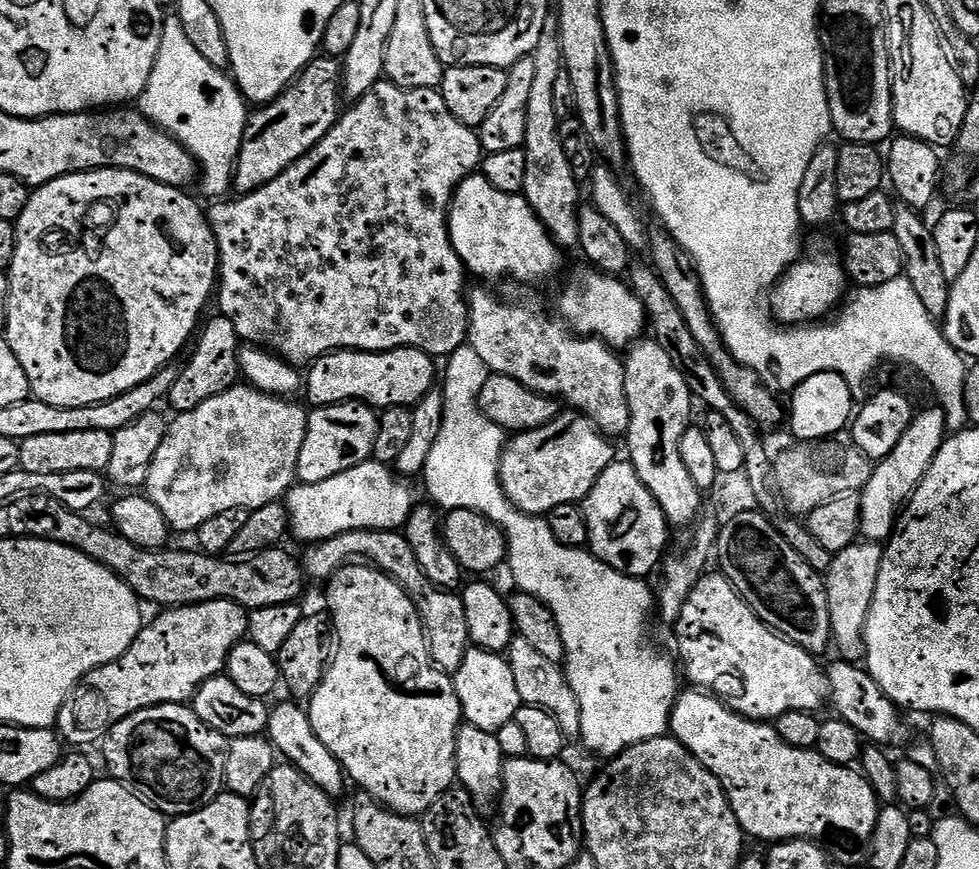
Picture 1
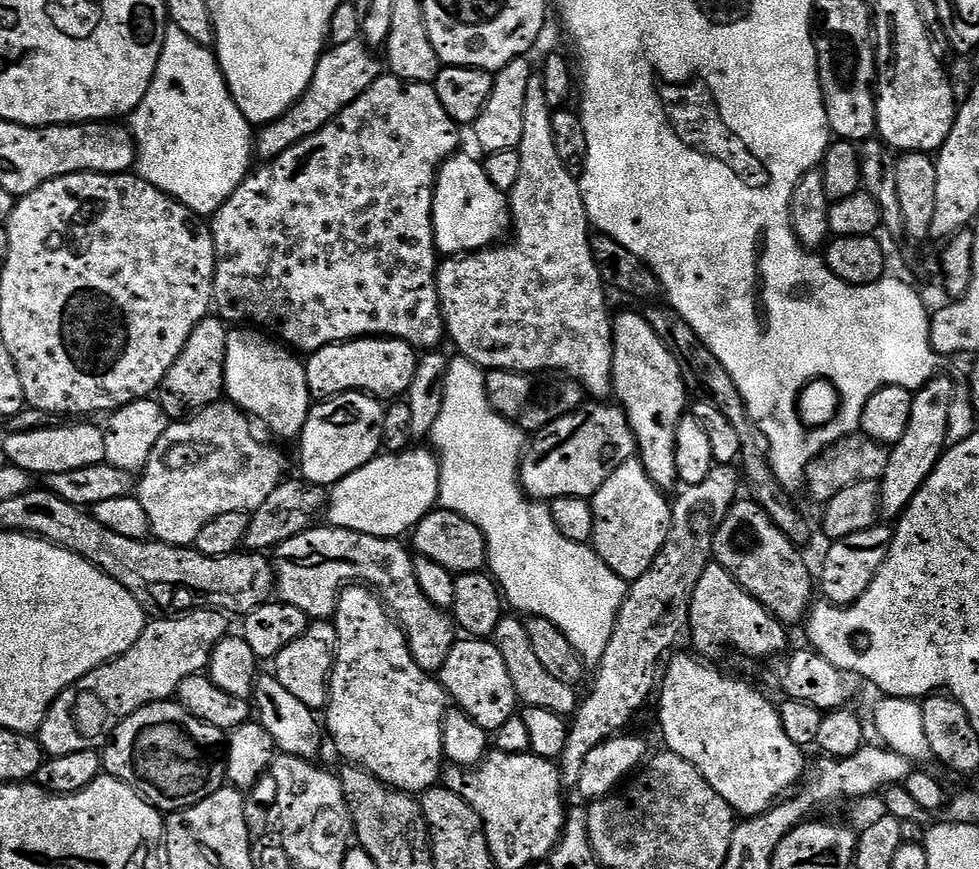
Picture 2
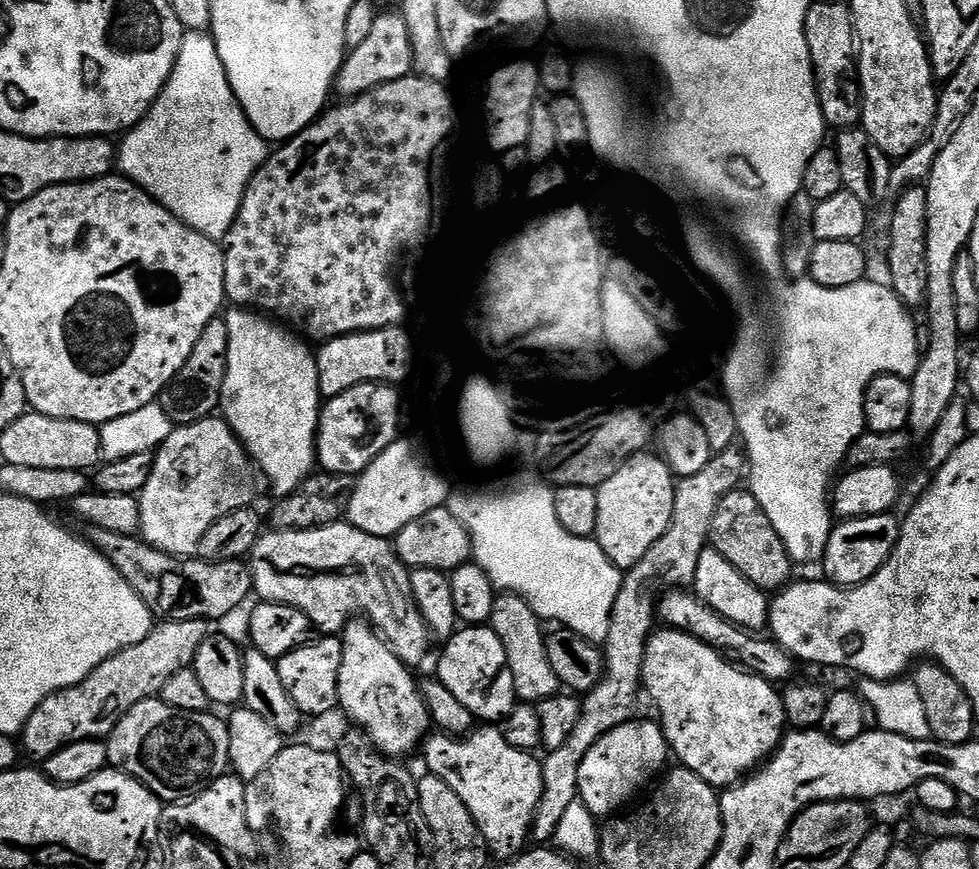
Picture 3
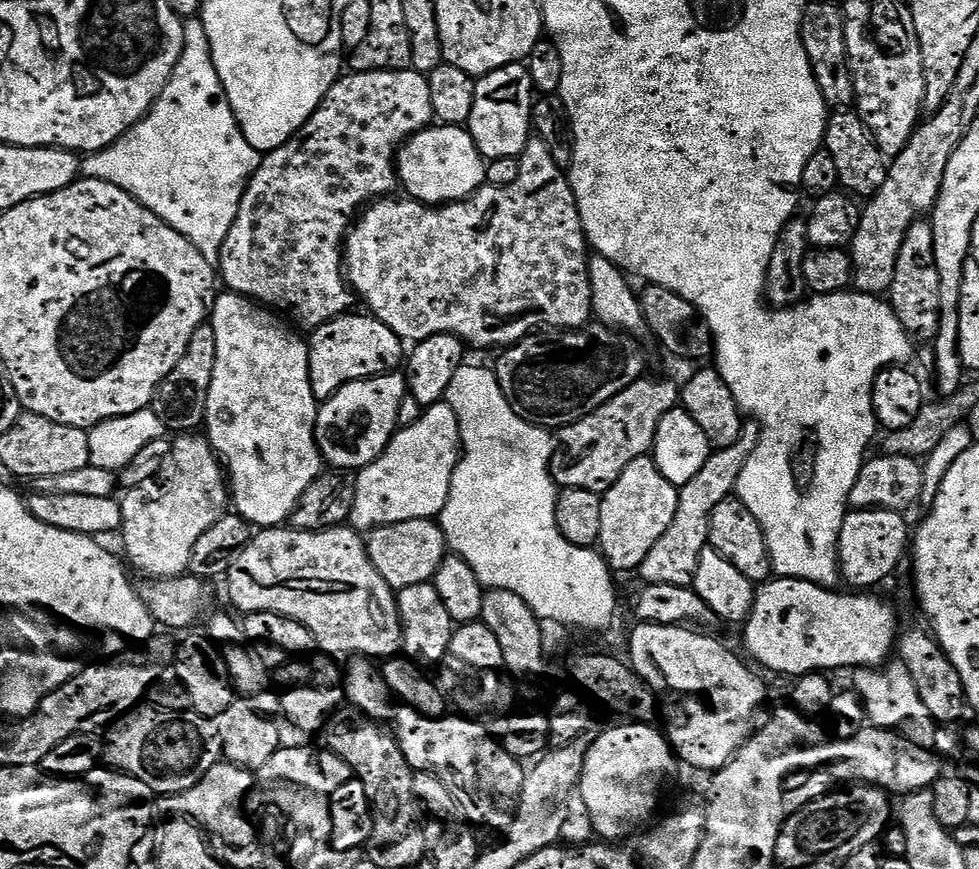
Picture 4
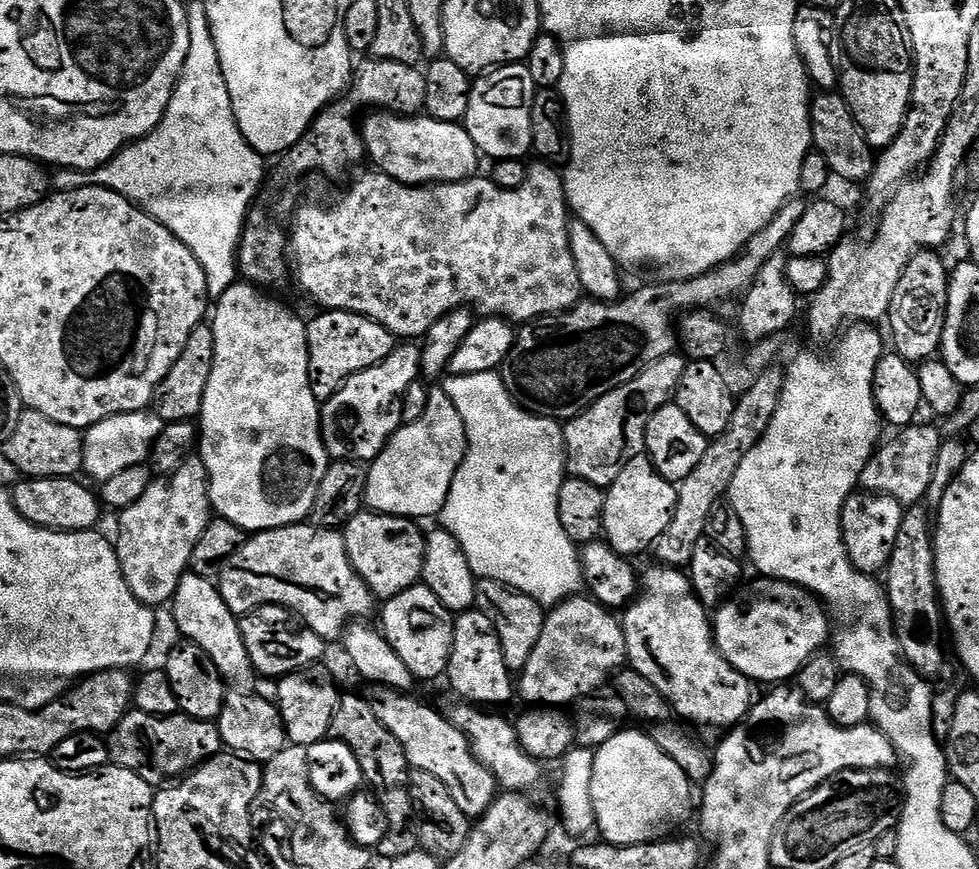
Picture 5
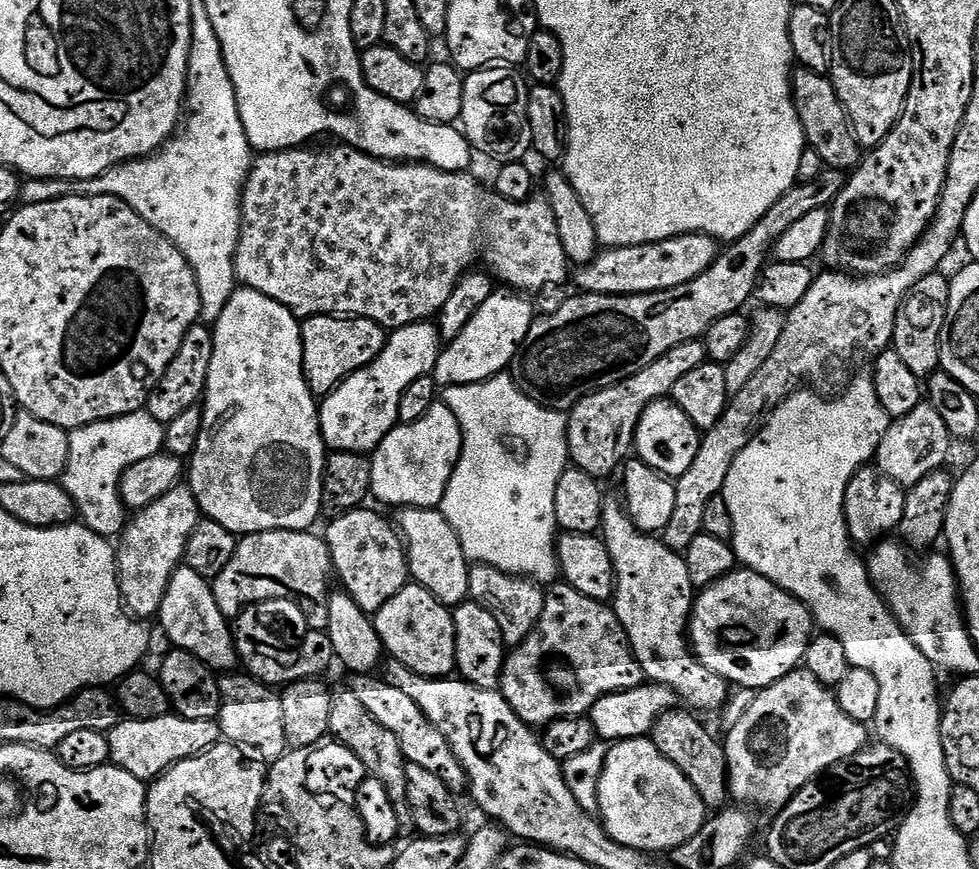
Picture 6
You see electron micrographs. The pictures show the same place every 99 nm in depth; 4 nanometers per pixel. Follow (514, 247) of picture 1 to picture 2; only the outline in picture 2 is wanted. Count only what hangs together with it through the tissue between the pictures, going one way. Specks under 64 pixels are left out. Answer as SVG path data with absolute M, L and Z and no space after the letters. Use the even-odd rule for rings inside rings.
M457 154L441 166L440 173L436 175L436 193L432 207L437 253L451 258L491 248L509 235L509 224L509 197L500 192L498 186L490 182L490 178L486 178L486 170L479 159Z

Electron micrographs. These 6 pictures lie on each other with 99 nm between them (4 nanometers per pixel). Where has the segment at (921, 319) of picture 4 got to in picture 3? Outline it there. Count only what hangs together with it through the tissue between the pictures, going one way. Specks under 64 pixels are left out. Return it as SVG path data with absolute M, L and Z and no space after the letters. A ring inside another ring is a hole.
M909 186L899 193L896 209L892 212L892 225L888 228L888 240L892 245L888 248L888 268L892 271L890 287L898 294L901 301L909 309L923 305L928 299L928 267L926 266L926 238L928 237L928 189L924 186Z

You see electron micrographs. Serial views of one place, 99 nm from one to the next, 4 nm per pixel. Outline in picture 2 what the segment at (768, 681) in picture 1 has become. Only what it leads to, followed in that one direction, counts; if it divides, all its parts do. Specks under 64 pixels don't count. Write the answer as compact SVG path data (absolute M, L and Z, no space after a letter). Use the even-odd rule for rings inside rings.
M715 562L708 563L706 570L702 570L702 578L698 578L698 586L694 586L692 604L688 607L688 624L690 632L692 628L692 644L697 653L733 648L744 656L771 658L789 647L789 629L771 616L762 602L742 590L735 578Z

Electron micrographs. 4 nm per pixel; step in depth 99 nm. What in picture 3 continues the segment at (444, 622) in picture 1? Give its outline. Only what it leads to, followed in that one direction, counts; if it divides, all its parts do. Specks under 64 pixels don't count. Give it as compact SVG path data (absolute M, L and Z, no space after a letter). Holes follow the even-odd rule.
M347 522L297 532L268 530L252 547L246 567L252 574L253 593L257 597L260 595L259 599L263 603L285 604L302 610L302 614L310 618L313 629L321 633L343 633L349 620L361 616L379 632L396 657L408 668L419 669L419 664L428 656L430 633L414 602L409 569L396 557L391 539L366 534Z

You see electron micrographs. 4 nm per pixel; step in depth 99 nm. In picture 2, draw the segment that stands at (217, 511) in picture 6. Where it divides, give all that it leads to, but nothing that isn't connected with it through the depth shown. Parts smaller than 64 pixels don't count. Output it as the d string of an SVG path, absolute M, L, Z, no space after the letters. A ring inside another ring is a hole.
M248 326L233 327L226 338L224 391L227 399L249 417L257 416L262 423L268 424L269 430L274 435L281 436L284 440L295 441L300 431L304 429L304 423L314 403L306 382L304 365L305 361L295 351L289 350L271 335Z

